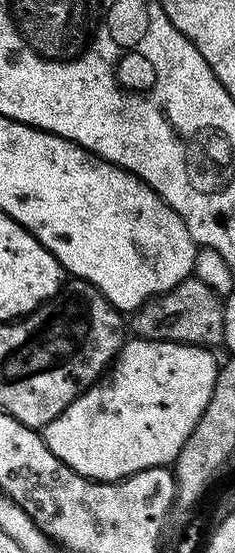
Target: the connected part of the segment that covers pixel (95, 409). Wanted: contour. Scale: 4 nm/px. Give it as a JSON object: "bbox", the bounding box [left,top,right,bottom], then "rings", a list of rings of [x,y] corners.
{"bbox":[44,338,219,479],"rings":[[[130,338],[121,346],[104,378],[88,387],[55,417],[55,421],[44,427],[47,449],[51,449],[59,461],[75,469],[75,473],[88,479],[125,479],[136,471],[172,464],[179,449],[183,449],[183,441],[191,437],[191,429],[195,429],[203,409],[207,409],[207,401],[211,401],[219,366],[219,359],[213,354],[208,347],[192,347],[190,343]]]}

